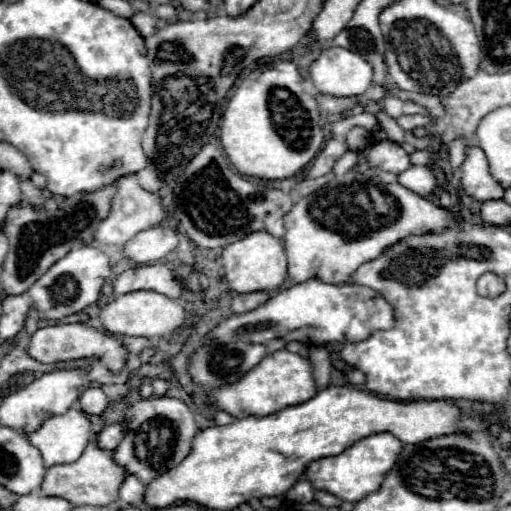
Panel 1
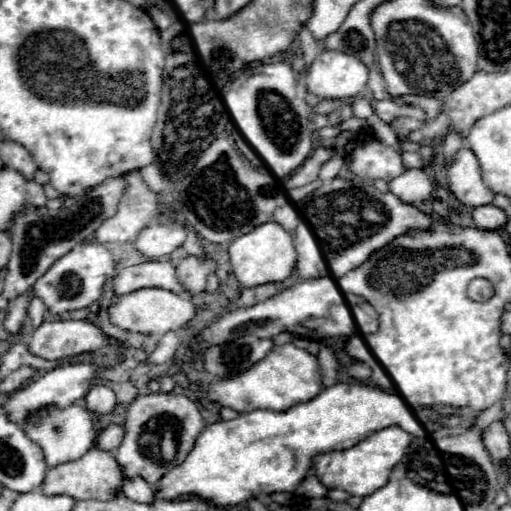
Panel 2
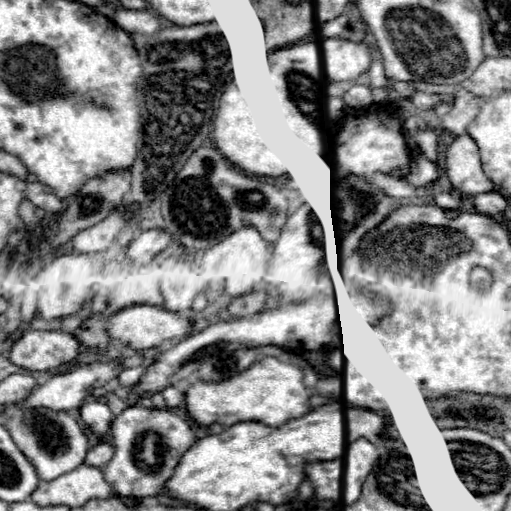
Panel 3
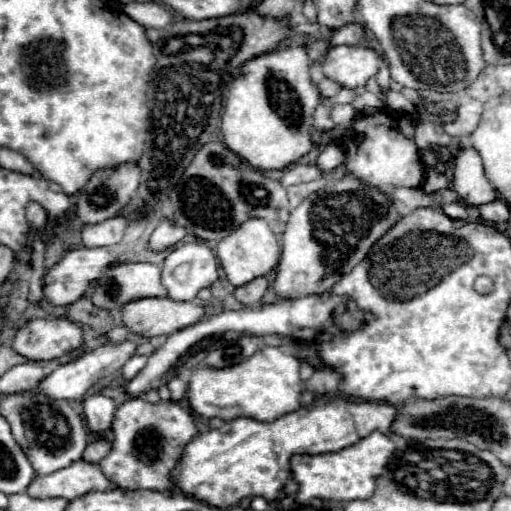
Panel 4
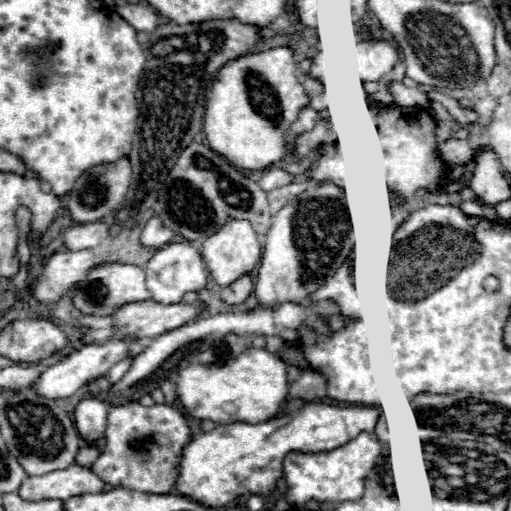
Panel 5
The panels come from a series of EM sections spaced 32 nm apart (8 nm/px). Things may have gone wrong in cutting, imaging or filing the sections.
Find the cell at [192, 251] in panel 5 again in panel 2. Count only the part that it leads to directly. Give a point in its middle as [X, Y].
[192, 272]

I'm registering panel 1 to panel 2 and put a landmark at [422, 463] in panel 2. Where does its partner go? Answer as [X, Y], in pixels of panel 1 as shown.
[412, 469]

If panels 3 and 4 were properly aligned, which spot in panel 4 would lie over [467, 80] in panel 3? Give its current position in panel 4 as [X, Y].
[468, 89]

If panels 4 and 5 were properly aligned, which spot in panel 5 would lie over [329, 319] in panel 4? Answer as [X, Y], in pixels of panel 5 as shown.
[315, 321]

